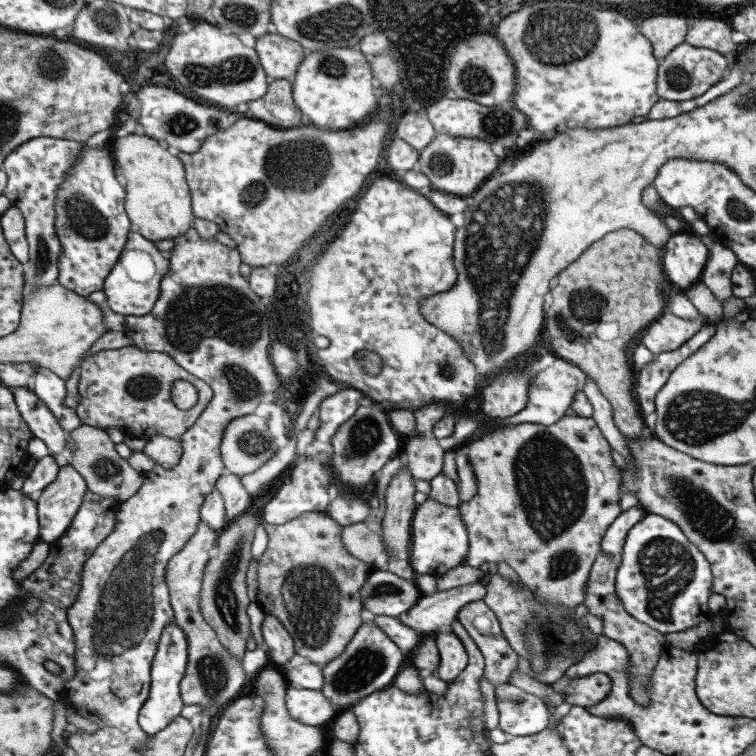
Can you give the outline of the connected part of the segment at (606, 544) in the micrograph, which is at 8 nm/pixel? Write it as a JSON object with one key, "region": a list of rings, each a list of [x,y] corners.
{"region":[[[633,506],[620,512],[619,516],[611,521],[611,524],[605,529],[601,540],[601,553],[609,556],[618,555],[622,553],[623,542],[627,531],[639,519],[645,515],[646,512],[641,506]]]}

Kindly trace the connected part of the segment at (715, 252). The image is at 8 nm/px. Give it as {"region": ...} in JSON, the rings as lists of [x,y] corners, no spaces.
{"region":[[[719,243],[709,245],[708,259],[701,271],[699,282],[721,303],[732,296],[729,276],[737,263],[736,256],[728,248]]]}

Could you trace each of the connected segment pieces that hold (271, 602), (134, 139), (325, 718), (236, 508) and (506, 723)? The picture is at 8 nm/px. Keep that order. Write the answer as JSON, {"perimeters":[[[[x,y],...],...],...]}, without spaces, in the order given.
{"perimeters":[[[[302,512],[299,516],[273,525],[259,520],[267,533],[266,548],[257,562],[256,602],[263,614],[271,613],[289,633],[294,652],[306,658],[309,663],[323,666],[339,656],[345,645],[362,623],[359,618],[361,601],[359,587],[365,582],[369,566],[353,558],[342,546],[342,526],[325,512]]],[[[130,133],[115,139],[113,158],[115,167],[123,169],[124,211],[132,229],[153,244],[185,234],[194,216],[184,168],[175,151],[169,150],[154,138]]],[[[288,687],[285,692],[284,705],[287,714],[309,727],[328,724],[339,710],[325,699],[321,692],[308,689]]],[[[226,472],[218,477],[214,483],[215,491],[219,492],[224,504],[225,526],[251,504],[251,496],[245,492],[239,480],[237,476]]],[[[510,683],[498,684],[495,704],[498,727],[511,736],[537,734],[549,726],[551,713],[537,696],[527,694]]]]}

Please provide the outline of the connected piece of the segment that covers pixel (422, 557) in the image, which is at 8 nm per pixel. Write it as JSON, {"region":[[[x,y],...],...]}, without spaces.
{"region":[[[428,497],[416,505],[410,522],[410,542],[407,550],[409,563],[416,576],[429,574],[437,578],[450,568],[465,564],[468,538],[458,508],[439,504]]]}

